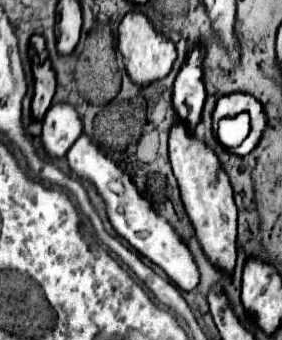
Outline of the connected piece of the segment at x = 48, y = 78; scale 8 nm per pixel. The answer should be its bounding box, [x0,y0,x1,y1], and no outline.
[31,61,55,119]

